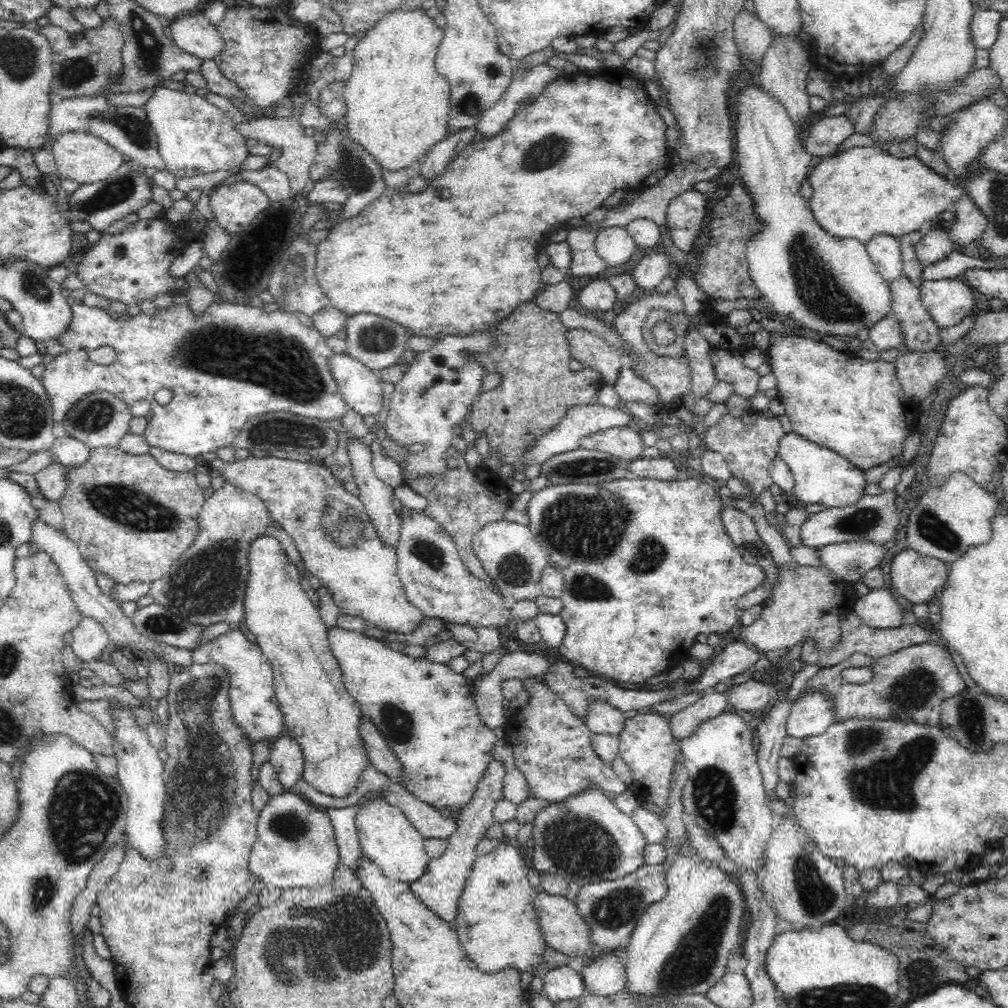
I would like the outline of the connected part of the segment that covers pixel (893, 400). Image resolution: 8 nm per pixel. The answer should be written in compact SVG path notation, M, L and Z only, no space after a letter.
M773 331L769 333L771 344L765 352L766 360L770 362L771 372L776 376L777 398L784 404L785 414L796 435L838 453L864 472L901 454L904 440L914 433L914 423L920 408L918 402L914 402L903 392L894 363L882 358L864 360L806 337Z

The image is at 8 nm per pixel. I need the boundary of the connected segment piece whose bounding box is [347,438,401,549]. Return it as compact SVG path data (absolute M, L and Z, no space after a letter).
M360 438L352 439L348 443L347 453L351 460L355 483L360 490L359 500L365 507L367 516L376 528L379 538L382 539L382 543L388 548L396 549L401 534L401 524L393 509L393 489L378 479L378 476L374 473L374 466L372 466L373 453L370 450L370 446L362 443Z

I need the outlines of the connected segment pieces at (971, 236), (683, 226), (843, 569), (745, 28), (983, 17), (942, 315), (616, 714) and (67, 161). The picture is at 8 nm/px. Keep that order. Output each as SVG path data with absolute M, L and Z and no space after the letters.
M968 196L958 199L953 205L956 218L947 233L954 243L967 247L982 236L987 220Z
M688 190L670 201L665 224L676 248L690 254L694 240L702 234L702 216L706 216L706 200L701 192Z
M865 540L850 541L819 547L818 559L838 580L852 585L869 570L878 567L886 551L884 545Z
M744 10L735 15L733 26L738 49L750 64L754 64L757 71L772 45L774 36L766 23Z
M976 9L970 26L971 42L978 49L990 49L998 39L999 22L1004 14L997 11Z
M961 278L926 280L920 287L920 300L931 319L941 328L956 326L972 313L974 296Z
M588 697L585 704L585 724L591 734L619 736L624 730L625 718L620 708L602 697Z
M65 132L53 141L53 146L52 154L60 176L76 180L80 185L106 180L124 162L124 157L118 153L118 150L114 149L109 142L94 136L93 133Z

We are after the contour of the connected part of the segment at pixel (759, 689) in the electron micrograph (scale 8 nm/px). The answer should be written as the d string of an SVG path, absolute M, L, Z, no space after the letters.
M752 678L745 683L732 686L727 698L735 710L762 714L770 702L771 689L766 682Z

